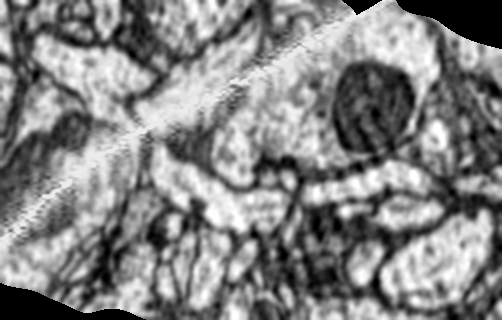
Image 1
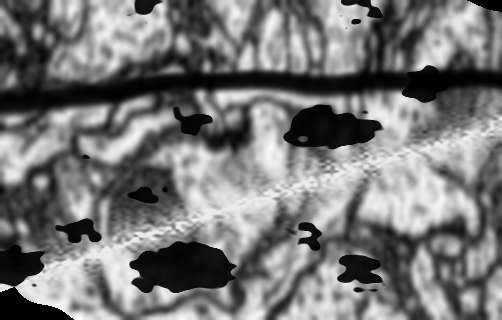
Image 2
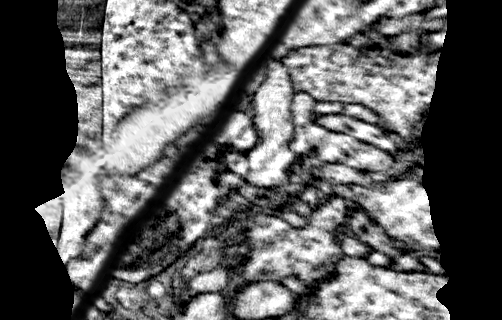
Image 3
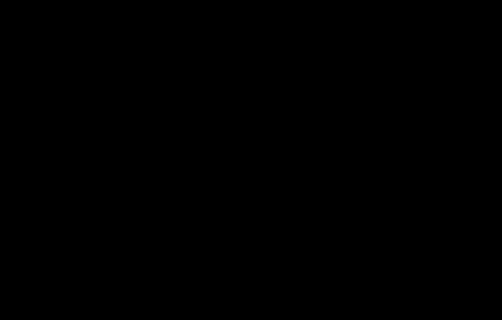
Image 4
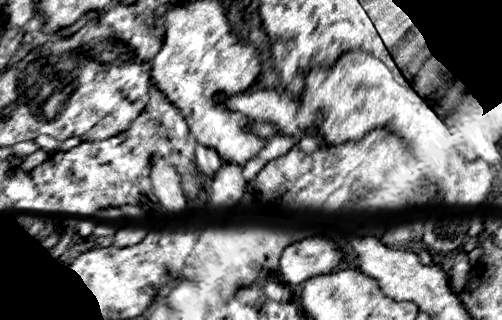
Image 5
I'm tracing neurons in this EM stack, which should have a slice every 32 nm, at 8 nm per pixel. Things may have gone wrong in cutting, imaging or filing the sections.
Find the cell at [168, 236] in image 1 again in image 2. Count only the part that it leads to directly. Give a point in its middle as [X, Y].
[272, 59]

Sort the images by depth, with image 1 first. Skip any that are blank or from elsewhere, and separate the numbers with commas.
1, 2, 3, 5

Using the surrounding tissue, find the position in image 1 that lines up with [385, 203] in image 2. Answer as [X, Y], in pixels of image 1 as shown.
[131, 78]

